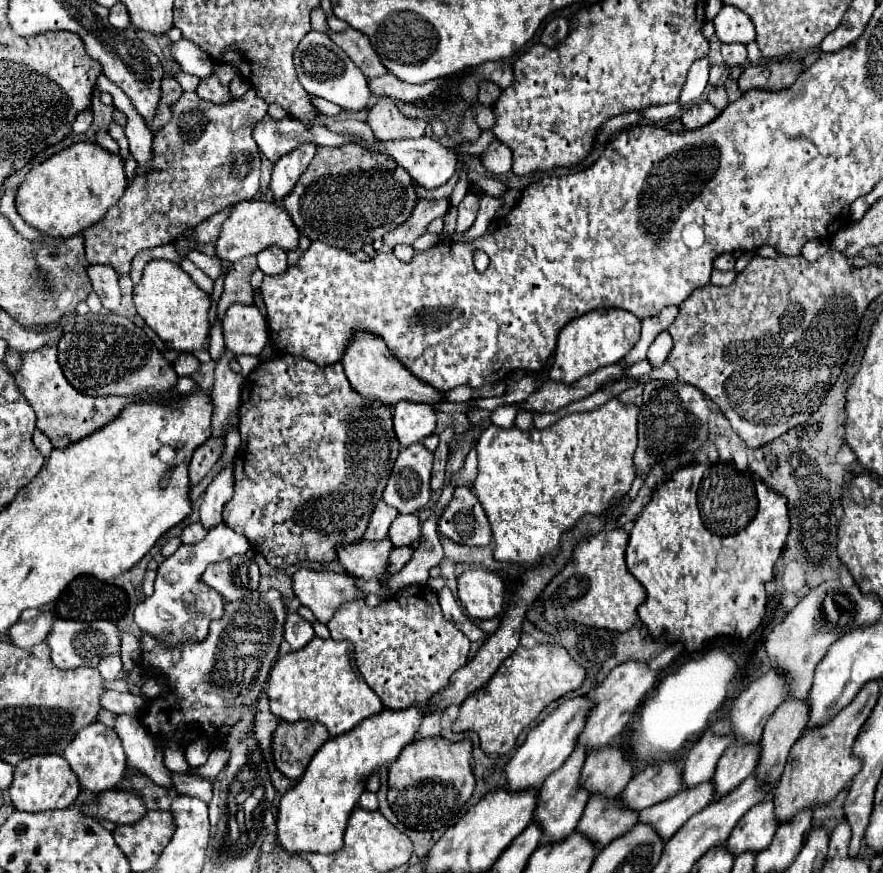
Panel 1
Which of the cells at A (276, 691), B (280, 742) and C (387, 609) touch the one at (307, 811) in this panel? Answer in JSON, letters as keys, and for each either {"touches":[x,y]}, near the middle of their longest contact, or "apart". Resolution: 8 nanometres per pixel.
{"A":{"touches":[357,724]},"B":{"touches":[311,758]},"C":{"touches":[406,707]}}

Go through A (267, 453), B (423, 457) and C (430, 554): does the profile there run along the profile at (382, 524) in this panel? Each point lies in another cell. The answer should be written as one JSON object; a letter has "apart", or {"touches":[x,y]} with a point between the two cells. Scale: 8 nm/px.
{"A":{"touches":[369,518]},"B":{"touches":[391,505]},"C":"apart"}

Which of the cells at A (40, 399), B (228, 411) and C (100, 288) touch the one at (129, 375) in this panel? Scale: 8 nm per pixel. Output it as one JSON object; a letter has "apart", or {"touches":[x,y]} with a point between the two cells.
{"A":{"touches":[65,376]},"B":"apart","C":{"touches":[108,309]}}

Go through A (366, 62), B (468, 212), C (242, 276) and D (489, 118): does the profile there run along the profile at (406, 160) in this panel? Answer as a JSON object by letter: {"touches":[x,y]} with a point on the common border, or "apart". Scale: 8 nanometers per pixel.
{"A":"apart","B":"apart","C":"apart","D":"apart"}

